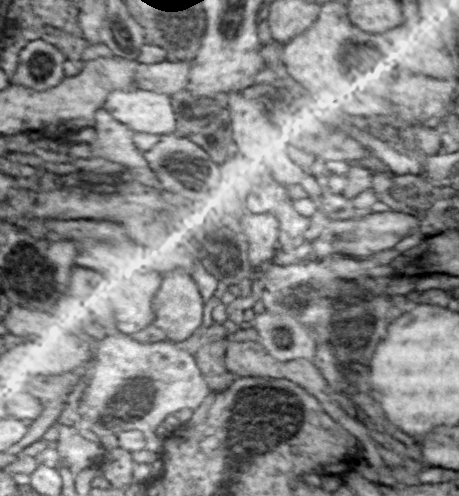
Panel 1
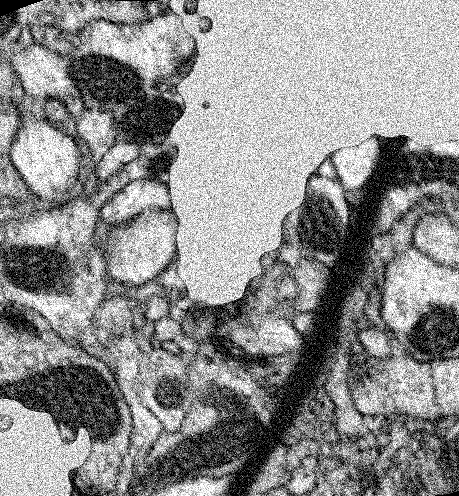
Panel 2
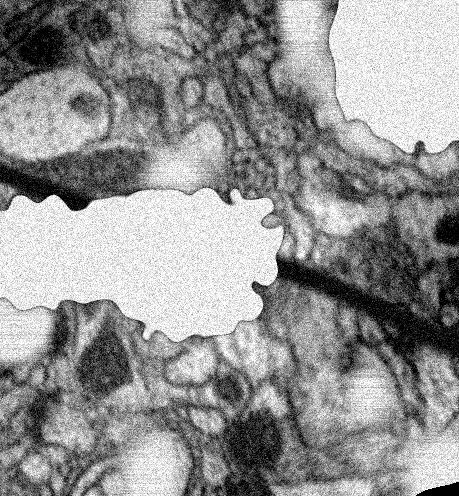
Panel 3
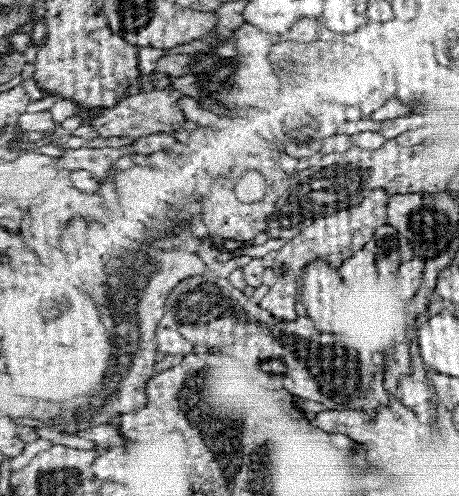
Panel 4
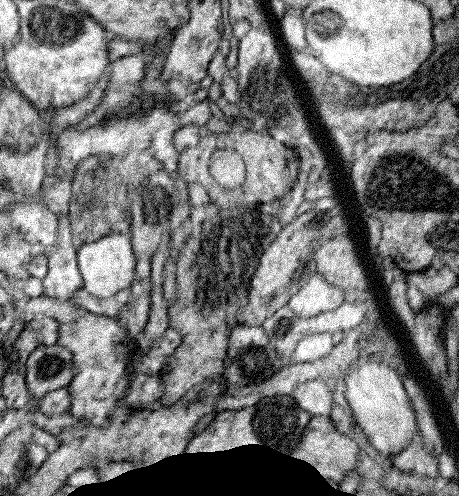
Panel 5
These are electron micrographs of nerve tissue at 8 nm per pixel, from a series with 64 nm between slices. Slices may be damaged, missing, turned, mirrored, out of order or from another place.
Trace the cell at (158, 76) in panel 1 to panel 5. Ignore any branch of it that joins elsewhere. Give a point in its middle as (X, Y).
(35, 222)

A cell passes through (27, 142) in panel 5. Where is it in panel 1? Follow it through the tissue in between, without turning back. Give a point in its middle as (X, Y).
(289, 14)

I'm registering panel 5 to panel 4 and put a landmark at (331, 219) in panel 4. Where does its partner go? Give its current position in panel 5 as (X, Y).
(261, 270)

